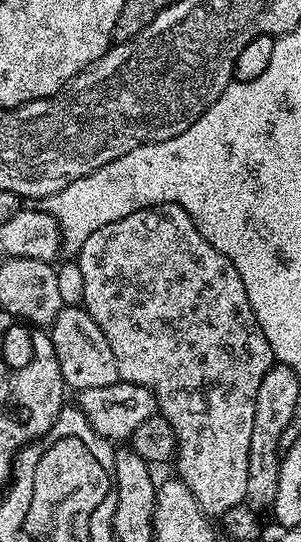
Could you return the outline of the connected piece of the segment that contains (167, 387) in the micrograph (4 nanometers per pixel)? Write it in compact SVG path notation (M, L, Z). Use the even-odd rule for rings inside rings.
M153 205L149 209L138 209L133 215L125 215L125 219L117 219L117 223L105 223L101 231L93 231L89 239L79 248L77 263L81 267L81 279L85 279L82 308L101 327L105 339L109 339L109 347L113 347L113 355L117 358L117 371L120 381L143 385L155 396L158 412L171 423L175 432L177 448L173 466L178 480L184 481L197 503L208 518L222 518L229 507L237 507L247 501L247 484L249 483L249 439L253 435L253 411L257 391L261 388L261 379L265 371L273 364L271 348L253 315L253 307L249 303L249 295L245 291L245 283L241 275L237 275L237 267L221 251L217 251L197 231L193 219L179 205Z

